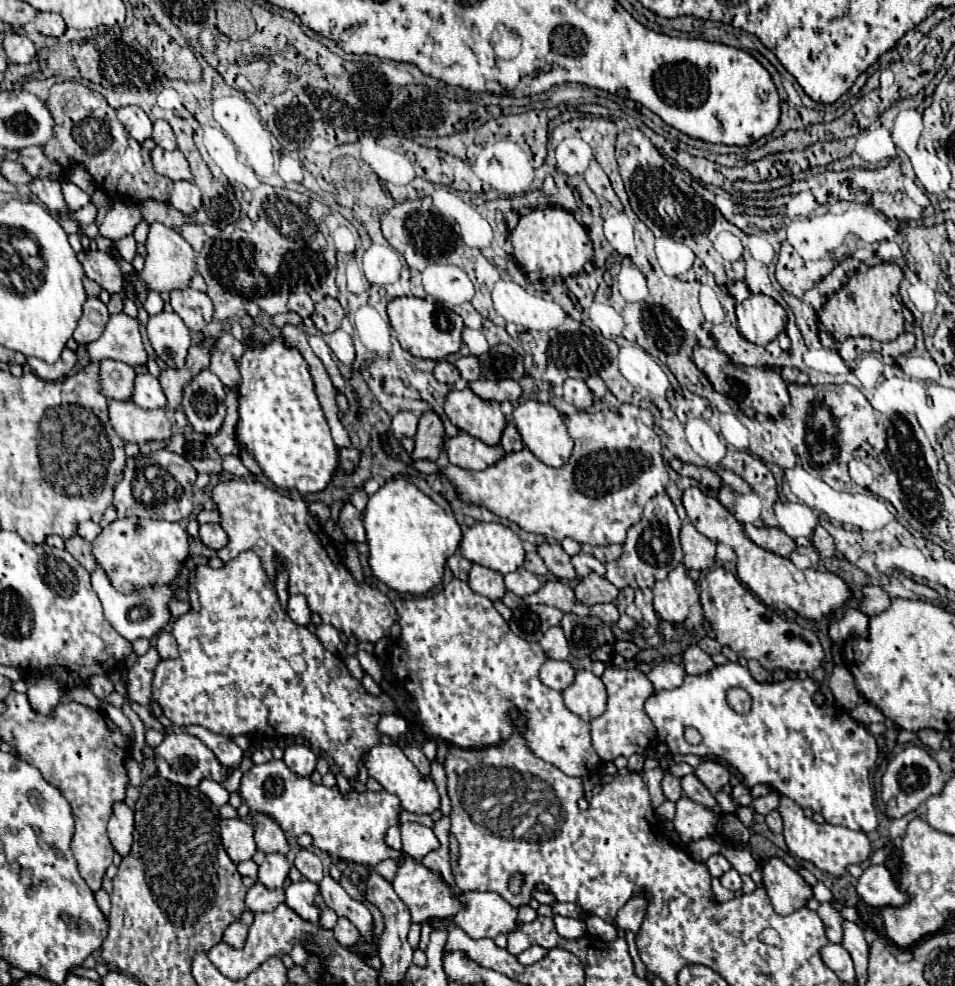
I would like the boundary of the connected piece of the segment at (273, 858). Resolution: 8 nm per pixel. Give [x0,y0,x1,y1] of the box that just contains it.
[259,853,291,889]

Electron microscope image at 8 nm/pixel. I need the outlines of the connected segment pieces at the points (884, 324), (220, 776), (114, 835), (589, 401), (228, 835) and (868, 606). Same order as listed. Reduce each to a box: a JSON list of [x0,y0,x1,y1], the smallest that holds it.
[[819,261,903,341],[153,733,229,787],[109,801,133,855],[563,379,593,409],[221,817,257,865],[859,585,889,615]]

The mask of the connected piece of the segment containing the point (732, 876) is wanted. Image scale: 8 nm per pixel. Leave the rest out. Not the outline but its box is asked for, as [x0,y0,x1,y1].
[721,869,741,891]

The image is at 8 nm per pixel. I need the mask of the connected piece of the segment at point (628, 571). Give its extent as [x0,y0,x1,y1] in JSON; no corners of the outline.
[605,493,683,589]

